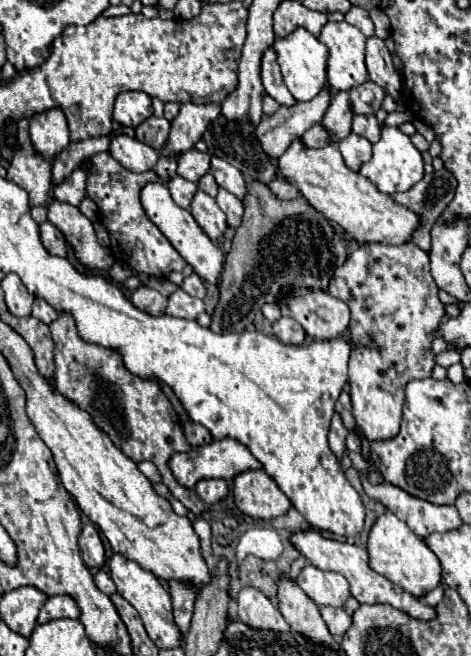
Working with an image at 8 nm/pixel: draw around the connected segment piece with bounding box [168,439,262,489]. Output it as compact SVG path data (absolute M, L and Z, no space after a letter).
M220 439L220 441L212 441L208 445L202 445L202 447L194 447L188 453L176 453L176 455L172 455L168 465L170 465L170 471L174 473L176 481L186 489L194 489L200 479L226 479L228 481L242 471L262 467L252 457L252 453L234 439Z

